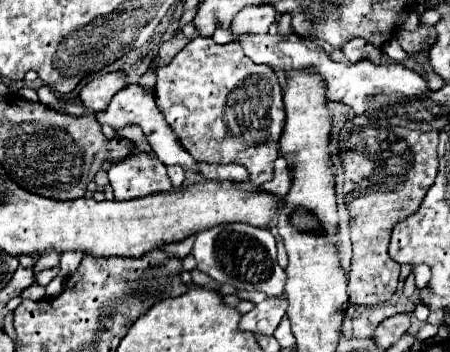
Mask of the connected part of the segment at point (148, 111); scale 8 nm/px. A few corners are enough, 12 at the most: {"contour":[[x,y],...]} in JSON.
{"contour":[[128,85],[96,114],[100,125],[140,125],[164,165],[198,173],[154,95]]}

